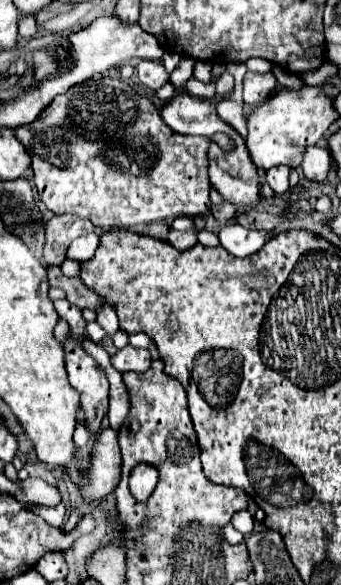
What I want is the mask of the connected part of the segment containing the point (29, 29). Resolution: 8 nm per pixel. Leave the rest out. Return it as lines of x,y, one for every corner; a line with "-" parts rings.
22,17
18,25
18,32
24,38
35,37
37,33
35,18

